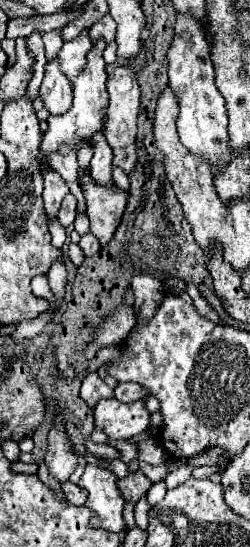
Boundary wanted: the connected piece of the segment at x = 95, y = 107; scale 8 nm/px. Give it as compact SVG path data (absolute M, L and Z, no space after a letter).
M98 38L96 44L90 48L88 58L86 58L86 66L82 70L82 74L78 74L78 78L72 82L72 92L74 92L74 104L72 108L62 114L62 116L48 116L48 130L44 132L42 138L42 152L40 152L40 168L48 166L44 160L44 152L48 150L58 150L60 144L68 144L72 148L76 148L76 142L80 138L84 138L88 142L88 138L98 132L102 128L102 110L108 104L108 92L106 92L106 62L102 58L102 52L106 48L104 38Z

